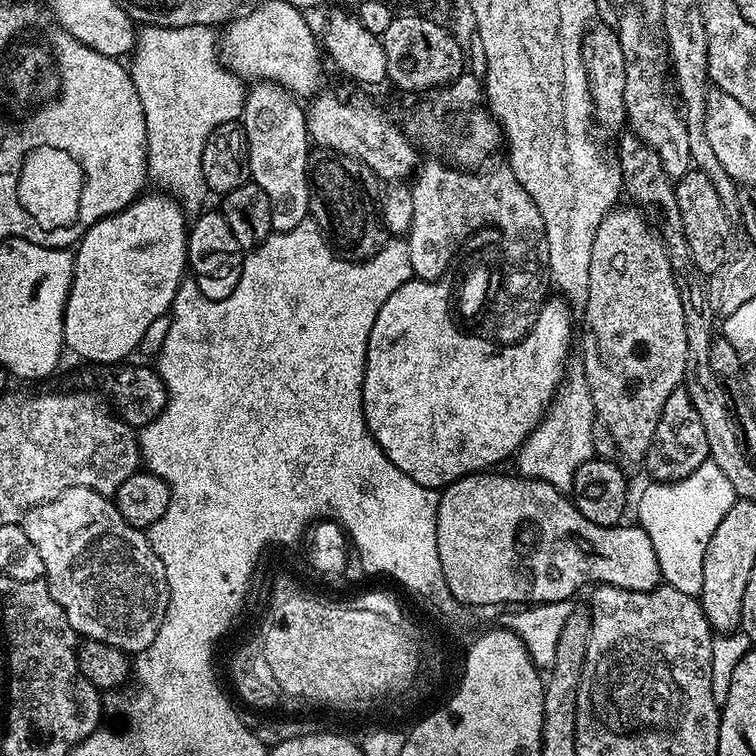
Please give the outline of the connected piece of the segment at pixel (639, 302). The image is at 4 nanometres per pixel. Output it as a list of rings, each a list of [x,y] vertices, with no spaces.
[[[617,206],[607,212],[598,226],[598,234],[594,234],[594,246],[590,249],[590,294],[582,306],[584,312],[584,365],[582,371],[590,386],[590,398],[594,402],[596,419],[606,426],[610,438],[616,444],[616,452],[621,465],[643,465],[644,455],[648,452],[650,442],[654,438],[654,426],[658,426],[658,418],[662,418],[662,406],[666,406],[666,398],[674,394],[676,388],[684,382],[686,370],[686,324],[682,318],[682,300],[678,298],[678,286],[674,282],[674,274],[668,258],[668,249],[660,240],[660,235],[644,218],[643,212],[635,207]]]

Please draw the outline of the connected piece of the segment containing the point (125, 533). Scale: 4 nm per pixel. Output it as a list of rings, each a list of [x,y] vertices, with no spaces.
[[[71,488],[50,502],[34,506],[24,516],[22,527],[42,557],[43,579],[48,582],[50,594],[62,606],[77,637],[108,643],[127,654],[145,652],[154,642],[158,626],[162,626],[168,605],[164,563],[154,554],[147,535],[122,518],[109,497],[89,488]]]

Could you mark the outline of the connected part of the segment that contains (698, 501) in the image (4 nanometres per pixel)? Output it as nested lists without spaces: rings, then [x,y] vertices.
[[[711,458],[686,478],[652,482],[649,485],[636,504],[636,516],[640,519],[637,520],[639,527],[644,528],[650,542],[654,542],[654,554],[658,554],[658,566],[663,583],[674,590],[682,590],[682,594],[699,597],[702,590],[702,562],[706,562],[706,546],[710,546],[710,538],[714,538],[718,522],[726,518],[726,510],[730,510],[730,506],[734,506],[738,499],[734,486],[730,486],[726,474],[718,470],[718,466]]]

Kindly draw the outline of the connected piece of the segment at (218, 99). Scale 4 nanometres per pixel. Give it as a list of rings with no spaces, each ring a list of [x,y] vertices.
[[[212,26],[141,27],[136,33],[136,46],[131,53],[131,60],[132,81],[138,90],[146,118],[149,177],[153,181],[156,179],[164,187],[161,189],[181,208],[191,209],[191,204],[200,204],[210,196],[206,178],[202,174],[202,150],[206,146],[206,138],[210,138],[220,124],[231,124],[243,117],[245,81],[222,63],[218,32]]]

